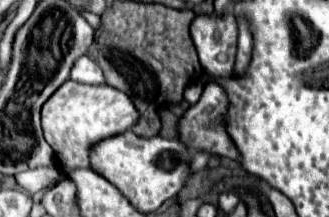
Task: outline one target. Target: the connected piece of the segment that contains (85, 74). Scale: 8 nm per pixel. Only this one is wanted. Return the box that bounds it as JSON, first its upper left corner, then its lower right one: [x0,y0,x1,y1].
[71,56,105,84]

